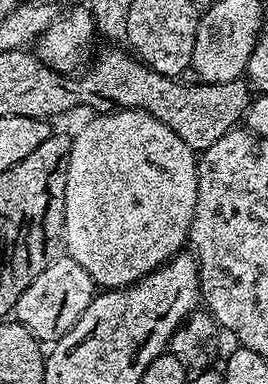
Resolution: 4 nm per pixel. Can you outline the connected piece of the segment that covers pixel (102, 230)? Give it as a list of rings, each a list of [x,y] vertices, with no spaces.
[[[122,108],[106,112],[109,112],[106,116],[95,117],[90,124],[82,126],[81,133],[73,136],[71,162],[67,170],[67,190],[65,191],[65,252],[72,260],[79,262],[83,270],[87,270],[94,285],[101,290],[128,288],[136,280],[141,280],[147,274],[154,272],[156,268],[160,268],[162,264],[166,264],[168,260],[172,260],[186,247],[189,227],[197,205],[197,156],[187,146],[187,142],[183,142],[183,138],[179,138],[175,130],[163,126],[159,118],[146,112],[139,112],[136,108]]]

